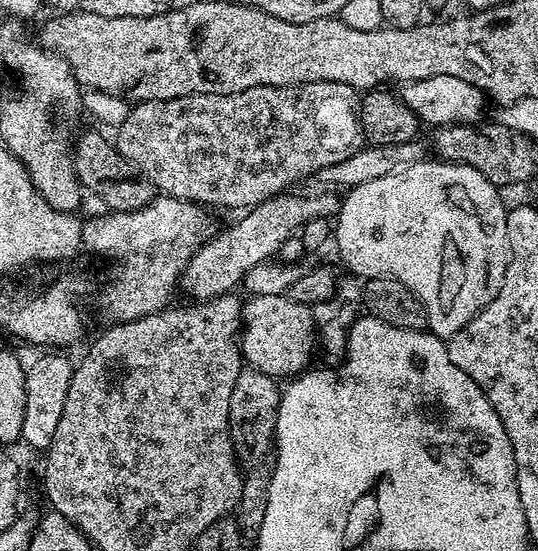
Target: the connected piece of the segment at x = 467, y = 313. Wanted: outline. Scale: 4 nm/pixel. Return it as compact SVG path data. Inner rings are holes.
M438 158L433 159L417 160L414 164L407 164L404 170L400 170L396 174L384 174L384 178L372 178L372 182L364 182L360 186L349 189L341 197L336 223L332 228L332 236L336 244L338 240L338 252L342 255L343 262L356 275L362 276L361 278L390 276L393 280L404 282L404 286L411 288L426 307L426 322L429 331L433 332L435 336L449 338L452 334L456 334L456 330L465 326L473 316L477 316L483 308L486 308L488 302L492 302L492 298L496 298L496 294L504 282L508 259L508 245L506 243L506 213L508 208L507 205L502 205L502 200L498 197L501 196L499 189L495 188L492 182L488 182L488 178L484 178L484 174L480 174L480 170L467 164L452 164L443 162Z

